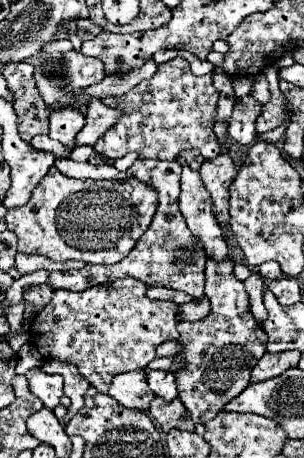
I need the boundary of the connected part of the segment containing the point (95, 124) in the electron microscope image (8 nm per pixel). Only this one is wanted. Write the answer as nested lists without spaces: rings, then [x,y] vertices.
[[[100,100],[88,102],[86,124],[76,136],[76,146],[94,146],[118,120],[122,112],[104,106]]]

